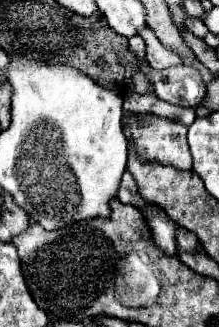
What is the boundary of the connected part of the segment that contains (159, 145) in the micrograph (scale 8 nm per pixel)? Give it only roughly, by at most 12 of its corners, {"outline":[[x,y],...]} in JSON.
{"outline":[[134,114],[124,128],[142,160],[192,170],[184,124]]}

